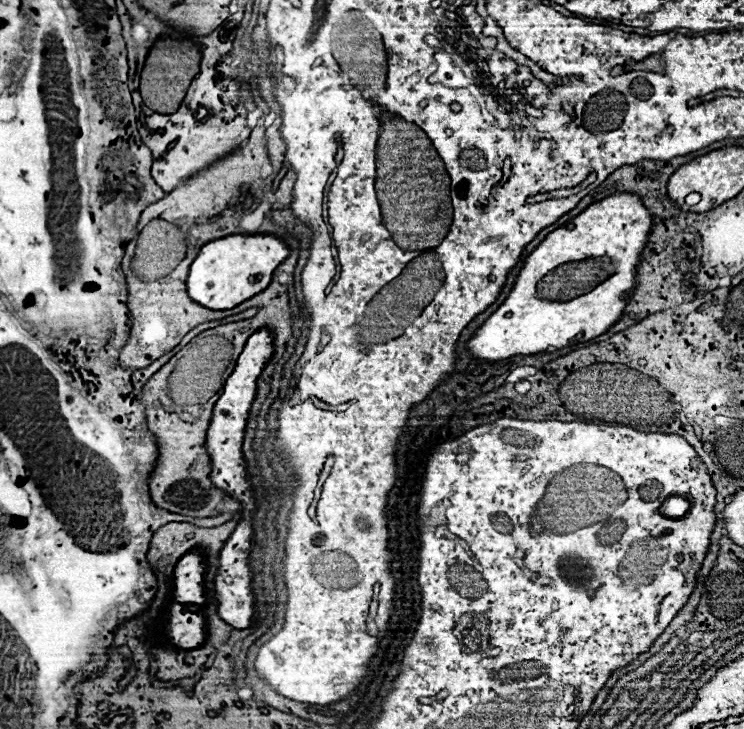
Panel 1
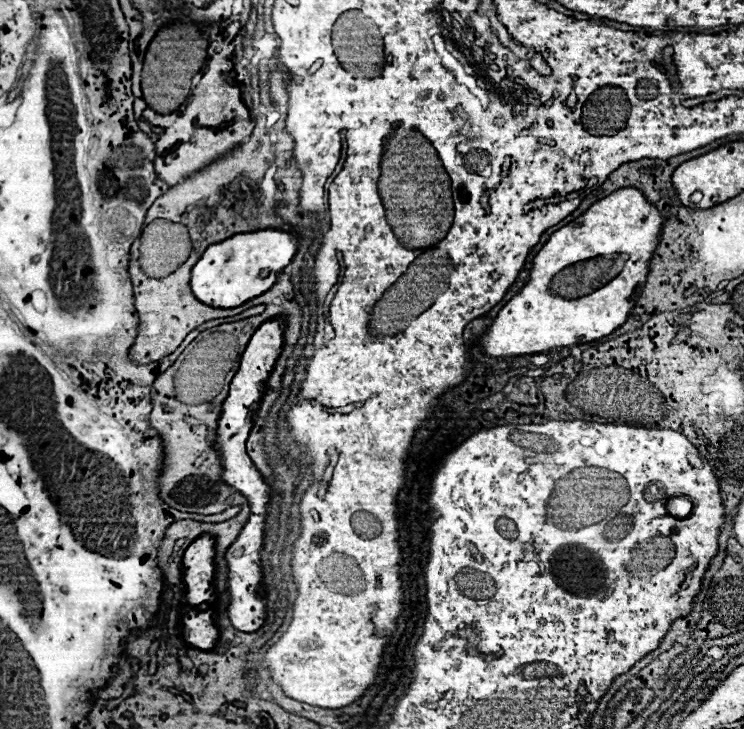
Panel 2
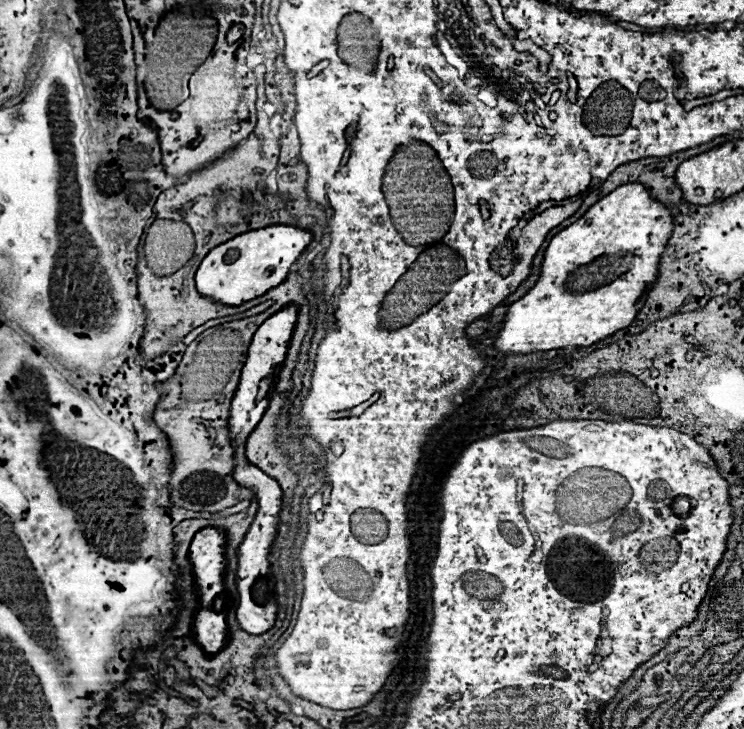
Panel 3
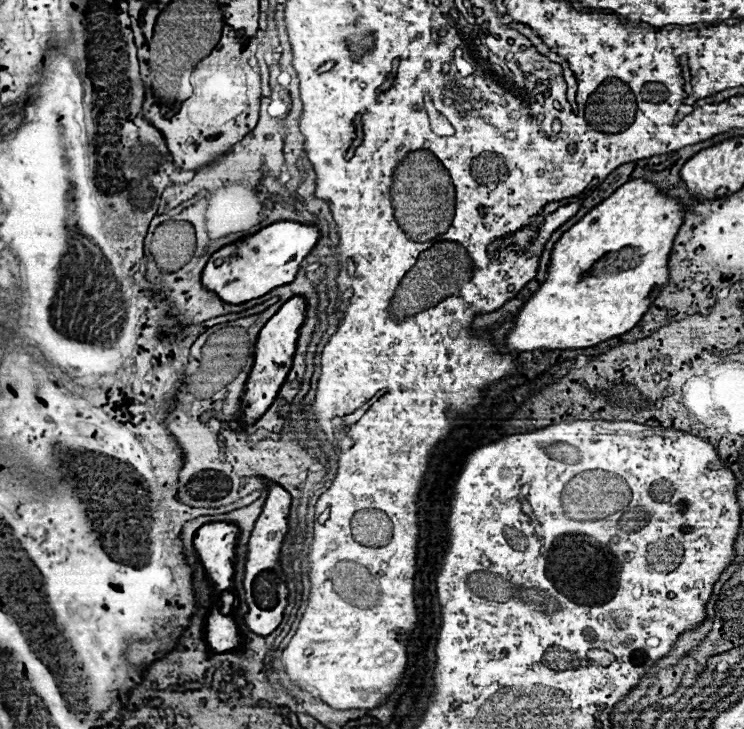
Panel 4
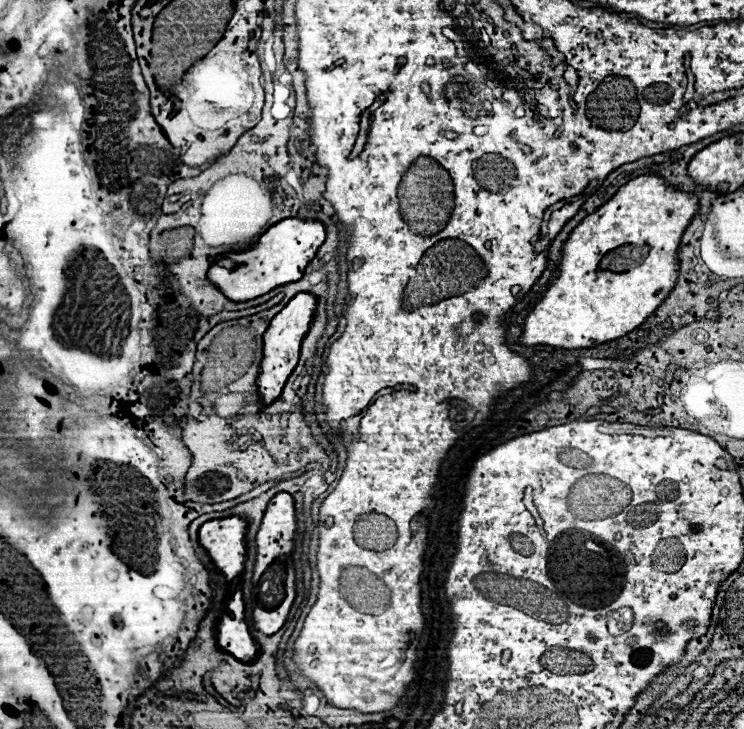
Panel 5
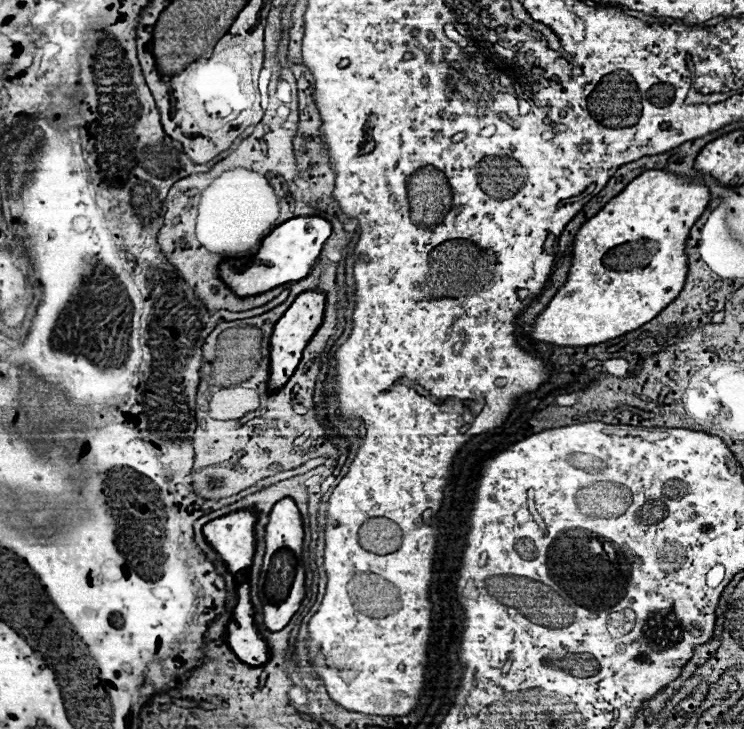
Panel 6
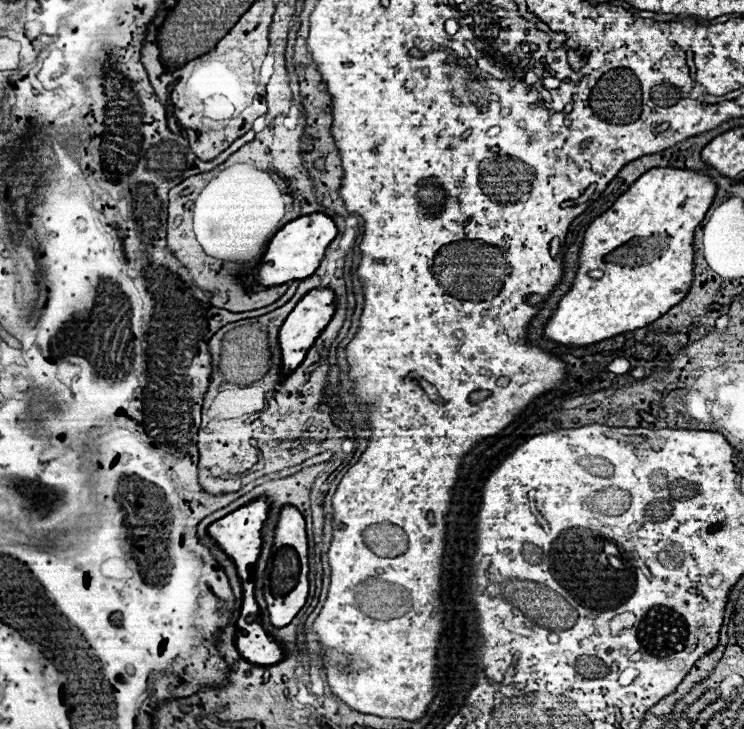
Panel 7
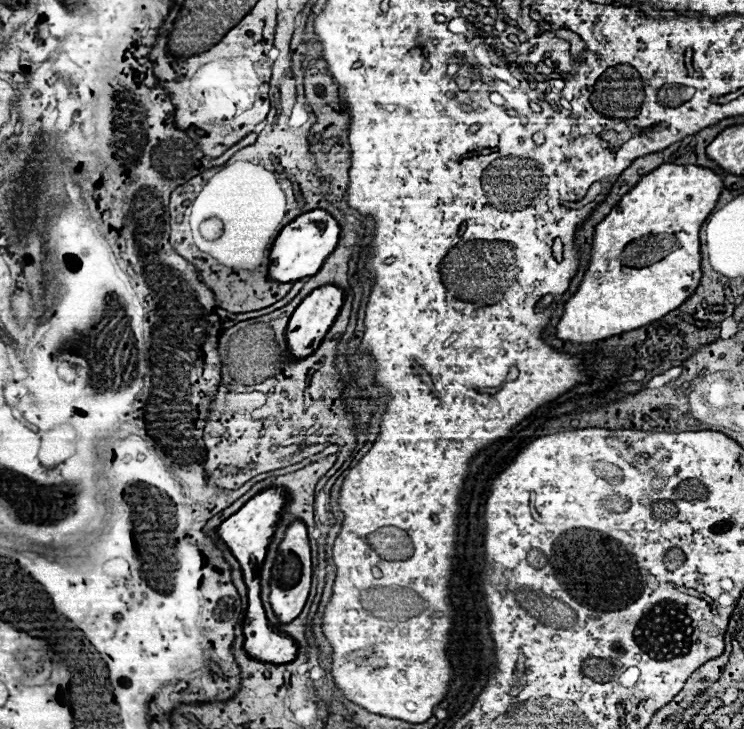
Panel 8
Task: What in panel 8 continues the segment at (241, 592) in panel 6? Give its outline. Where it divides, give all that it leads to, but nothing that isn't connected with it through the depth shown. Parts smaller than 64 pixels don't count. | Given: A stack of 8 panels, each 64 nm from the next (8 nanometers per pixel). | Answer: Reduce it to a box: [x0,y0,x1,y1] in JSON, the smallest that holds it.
[218,488,288,617]

